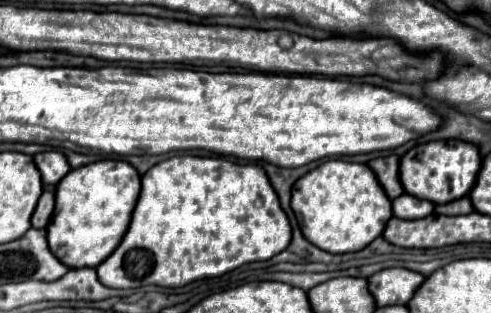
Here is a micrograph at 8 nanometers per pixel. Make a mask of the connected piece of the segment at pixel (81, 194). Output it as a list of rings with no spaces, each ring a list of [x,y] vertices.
[[[102,159],[72,169],[56,185],[56,209],[48,225],[52,253],[68,267],[96,267],[122,241],[140,195],[138,171],[122,159]]]

